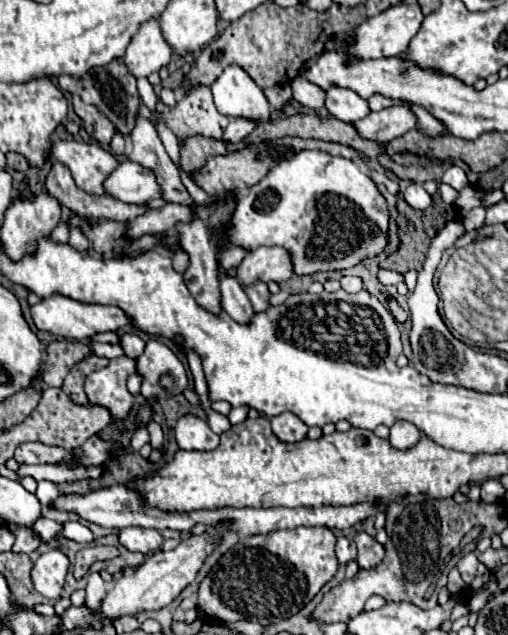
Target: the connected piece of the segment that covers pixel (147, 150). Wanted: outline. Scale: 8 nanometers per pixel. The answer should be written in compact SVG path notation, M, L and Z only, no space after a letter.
M143 115L137 117L137 125L129 137L131 141L131 153L129 159L135 163L141 163L143 167L153 169L153 173L157 175L157 181L163 189L163 199L167 203L183 203L183 205L191 205L193 199L187 193L187 189L183 187L181 179L179 179L179 171L173 165L173 161L169 159L155 127L149 123L149 119L145 119Z

